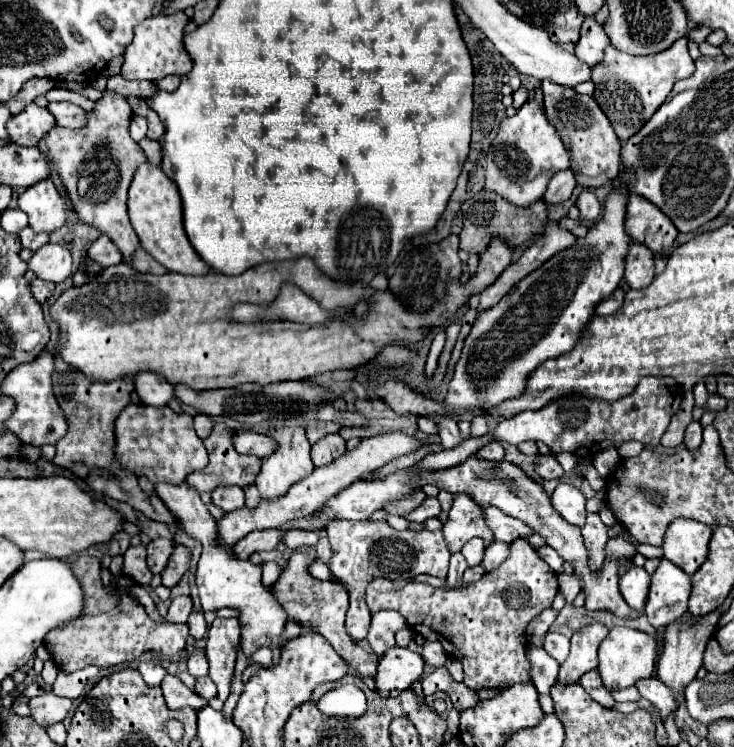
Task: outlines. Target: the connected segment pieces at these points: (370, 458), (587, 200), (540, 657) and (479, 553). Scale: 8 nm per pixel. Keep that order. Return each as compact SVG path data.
M386 432L386 434L378 434L378 436L372 436L372 438L364 438L360 440L360 444L346 452L344 456L340 456L336 462L328 464L328 466L320 466L320 468L314 468L314 472L296 482L286 496L278 498L276 502L260 502L258 508L254 510L248 510L248 508L240 508L236 512L230 512L226 514L220 522L218 522L218 536L220 536L220 542L224 542L226 546L234 546L240 538L244 538L244 534L252 532L252 530L264 530L264 528L280 528L284 522L288 520L294 520L294 518L306 518L306 516L312 516L314 512L318 512L330 498L334 498L336 494L340 494L340 490L348 488L350 484L358 482L360 478L364 478L366 474L382 468L384 464L392 462L394 458L398 456L404 456L404 454L410 454L410 452L416 452L420 450L422 446L432 446L424 440L418 440L416 436L404 436L402 432Z
M586 190L586 192L582 192L582 194L578 196L578 202L576 202L576 204L578 204L578 208L580 208L580 218L582 218L584 222L594 224L594 222L600 220L600 210L602 210L602 206L600 206L596 194L592 194L590 190Z
M538 646L528 648L528 658L532 664L532 684L540 694L550 694L550 688L556 684L560 664Z
M472 538L468 540L464 546L462 546L462 554L468 562L468 566L478 566L482 562L482 556L484 556L484 540L482 538Z

